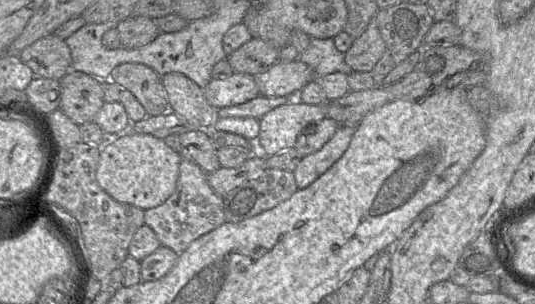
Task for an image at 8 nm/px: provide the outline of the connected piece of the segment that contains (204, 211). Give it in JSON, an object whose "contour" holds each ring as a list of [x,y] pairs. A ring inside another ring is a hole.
{"contour":[[[181,158],[177,187],[174,193],[161,205],[144,210],[144,221],[156,233],[162,246],[181,254],[202,235],[216,229],[225,222],[223,197],[214,192],[207,180],[207,173],[187,158]]]}

